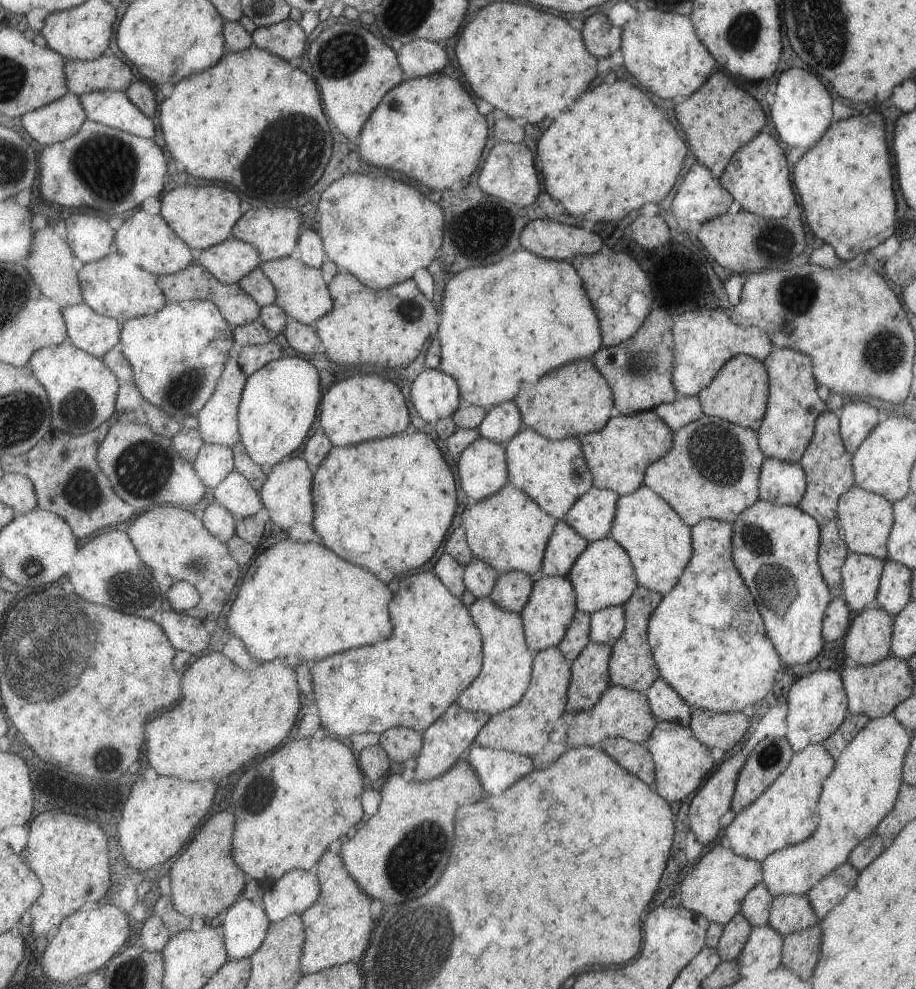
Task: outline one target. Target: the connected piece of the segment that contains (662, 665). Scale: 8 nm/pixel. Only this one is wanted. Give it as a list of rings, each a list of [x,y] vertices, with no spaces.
[[[703,519],[697,522],[697,524],[690,526],[690,533],[692,540],[691,558],[687,566],[683,569],[681,576],[676,580],[675,586],[673,586],[671,590],[668,590],[668,593],[662,597],[647,623],[650,651],[653,653],[659,677],[663,678],[691,708],[699,707],[703,710],[707,709],[720,713],[738,713],[748,704],[763,701],[765,695],[771,690],[773,682],[775,682],[775,678],[777,678],[777,674],[781,674],[783,664],[780,661],[779,655],[775,652],[767,633],[763,630],[764,624],[759,616],[759,611],[755,608],[755,602],[753,602],[749,590],[745,588],[745,584],[743,584],[741,576],[737,574],[737,569],[733,564],[732,523],[717,519]]]

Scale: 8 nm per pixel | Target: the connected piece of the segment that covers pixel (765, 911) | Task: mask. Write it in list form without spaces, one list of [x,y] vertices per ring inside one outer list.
[[[757,883],[741,901],[739,914],[747,920],[751,927],[762,927],[768,924],[772,896],[765,885]]]

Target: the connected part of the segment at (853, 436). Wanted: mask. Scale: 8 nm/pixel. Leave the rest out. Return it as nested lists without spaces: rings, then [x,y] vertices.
[[[849,401],[837,412],[840,437],[850,455],[878,423],[877,412],[874,407],[863,401]]]

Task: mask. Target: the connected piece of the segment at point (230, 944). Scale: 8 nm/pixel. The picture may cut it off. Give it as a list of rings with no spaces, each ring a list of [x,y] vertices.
[[[242,899],[228,909],[221,925],[230,958],[252,957],[265,942],[271,923],[262,900]]]

